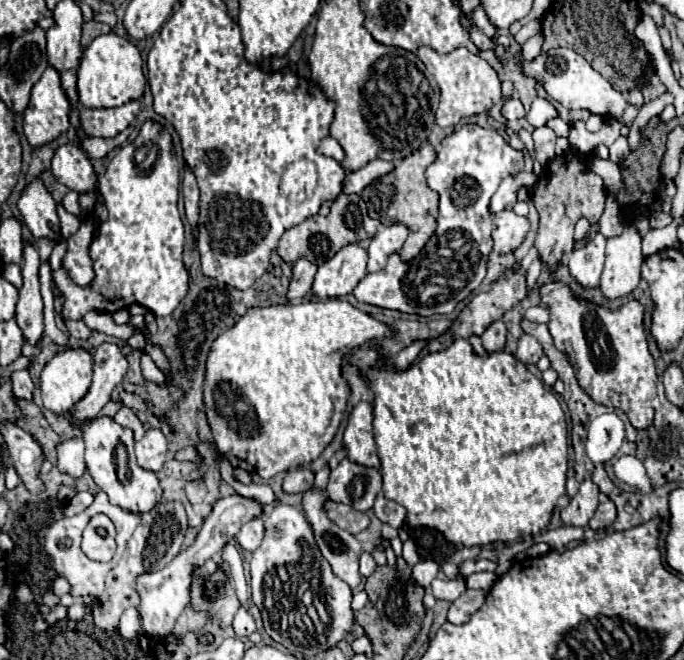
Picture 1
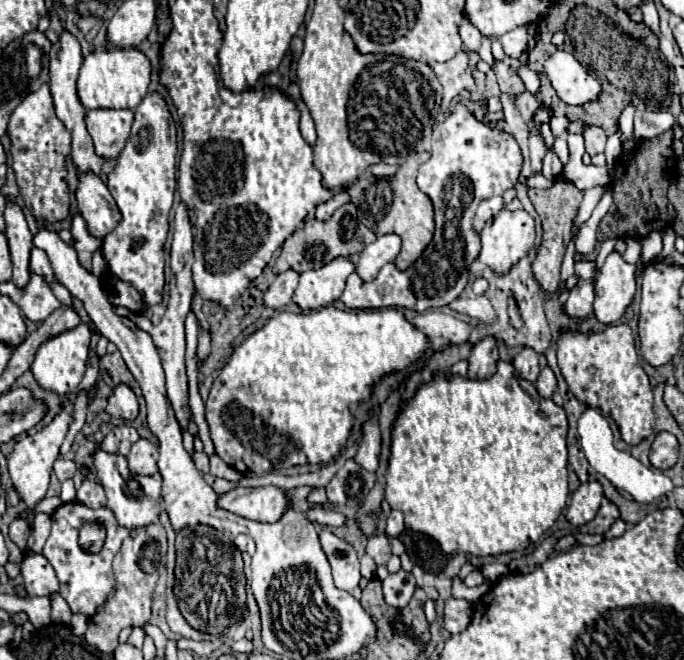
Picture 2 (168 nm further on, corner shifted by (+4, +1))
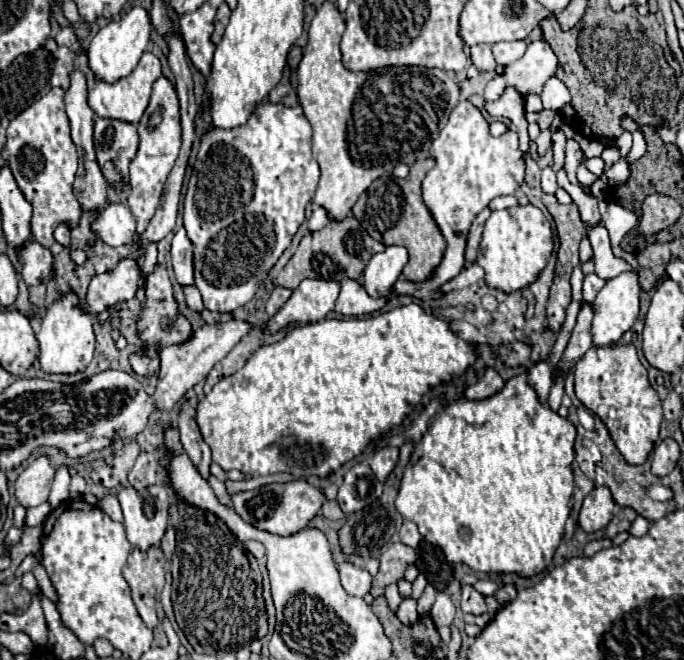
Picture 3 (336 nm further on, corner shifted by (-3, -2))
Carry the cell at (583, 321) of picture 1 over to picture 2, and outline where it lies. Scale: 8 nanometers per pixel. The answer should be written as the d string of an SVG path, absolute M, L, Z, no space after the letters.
M627 324L607 326L601 334L563 334L557 340L557 360L561 374L575 398L609 414L619 426L621 438L629 446L635 446L653 434L653 392L645 370L637 362L635 338Z

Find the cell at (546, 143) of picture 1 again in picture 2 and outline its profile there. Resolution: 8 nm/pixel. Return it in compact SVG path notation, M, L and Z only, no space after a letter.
M535 128L535 132L531 132L529 136L529 150L531 150L531 168L533 174L541 174L541 160L547 152L547 144L541 140L539 128Z

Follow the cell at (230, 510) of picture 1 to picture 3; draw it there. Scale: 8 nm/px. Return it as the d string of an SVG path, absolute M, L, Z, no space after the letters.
M302 479L290 483L272 483L254 491L242 491L232 495L232 507L246 523L270 531L274 535L292 535L304 529L310 523L310 519L320 511L322 503L324 503L322 491L308 485Z

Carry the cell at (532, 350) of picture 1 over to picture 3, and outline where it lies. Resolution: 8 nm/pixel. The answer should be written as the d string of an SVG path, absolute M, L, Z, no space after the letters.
M536 361L534 367L528 369L528 383L536 389L542 403L548 399L548 391L552 385L552 367L546 361Z

